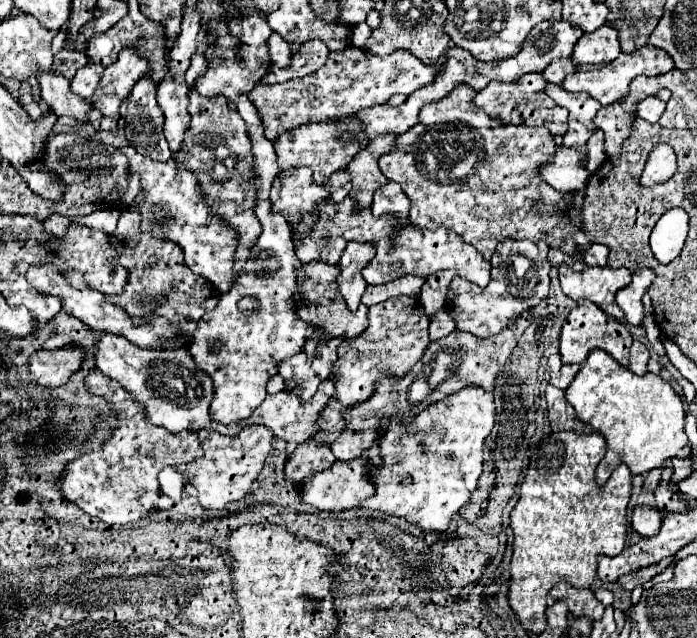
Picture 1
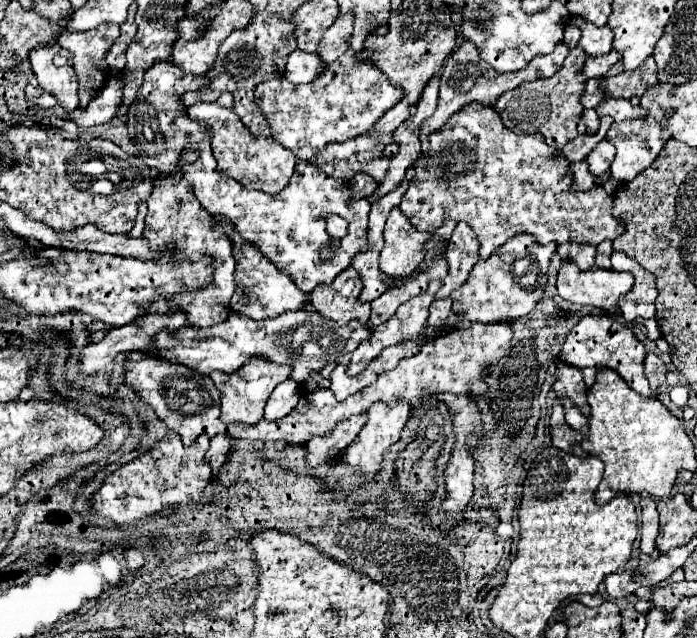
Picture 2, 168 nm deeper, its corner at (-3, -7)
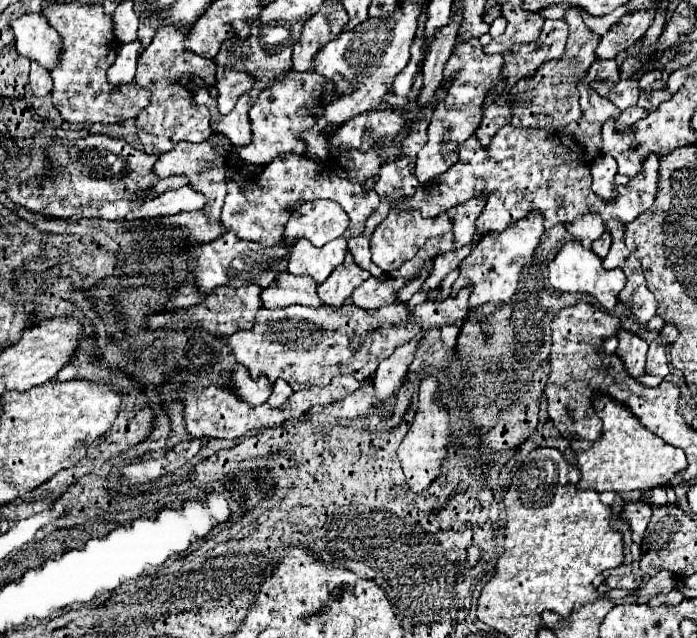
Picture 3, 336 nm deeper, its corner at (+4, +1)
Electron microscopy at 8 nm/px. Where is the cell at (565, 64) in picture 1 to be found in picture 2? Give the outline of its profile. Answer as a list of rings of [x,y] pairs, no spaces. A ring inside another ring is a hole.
[[[611,50],[611,52],[605,54],[605,56],[587,58],[585,68],[583,68],[583,74],[585,74],[587,78],[601,78],[601,76],[605,76],[607,70],[609,70],[615,62],[619,62],[619,60],[621,60],[621,56],[617,56],[617,50]]]

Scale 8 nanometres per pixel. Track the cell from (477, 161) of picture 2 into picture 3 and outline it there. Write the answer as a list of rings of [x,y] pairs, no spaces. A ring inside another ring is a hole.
[[[506,124],[506,128],[500,128],[494,134],[488,148],[484,148],[472,134],[464,144],[458,146],[456,154],[456,164],[452,164],[434,180],[420,184],[414,196],[396,200],[392,210],[420,210],[422,216],[428,218],[482,196],[486,200],[486,206],[478,216],[476,228],[480,234],[490,234],[502,232],[512,222],[522,220],[532,212],[540,212],[544,216],[546,230],[556,224],[574,222],[588,212],[600,214],[604,222],[614,218],[628,224],[630,220],[636,220],[636,216],[646,212],[656,196],[658,156],[648,156],[644,160],[642,172],[638,172],[638,176],[628,184],[618,186],[618,196],[614,200],[602,200],[590,190],[592,176],[588,164],[576,152],[566,148],[562,140],[558,140],[558,134],[550,136],[550,132],[538,128],[514,128]]]

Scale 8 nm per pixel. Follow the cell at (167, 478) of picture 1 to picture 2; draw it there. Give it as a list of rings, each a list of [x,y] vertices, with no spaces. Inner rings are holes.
[[[217,434],[217,436],[211,438],[211,448],[209,448],[209,452],[205,454],[205,458],[209,460],[209,464],[211,464],[211,468],[213,468],[213,476],[215,476],[215,474],[223,468],[223,464],[227,462],[231,444],[233,444],[233,438],[223,436],[223,434]]]

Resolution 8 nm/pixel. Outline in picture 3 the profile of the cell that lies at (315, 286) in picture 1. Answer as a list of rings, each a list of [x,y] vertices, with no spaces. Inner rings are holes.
[[[348,252],[346,260],[318,286],[318,296],[322,304],[340,308],[352,298],[352,292],[368,278],[370,278],[370,272],[358,268]]]

